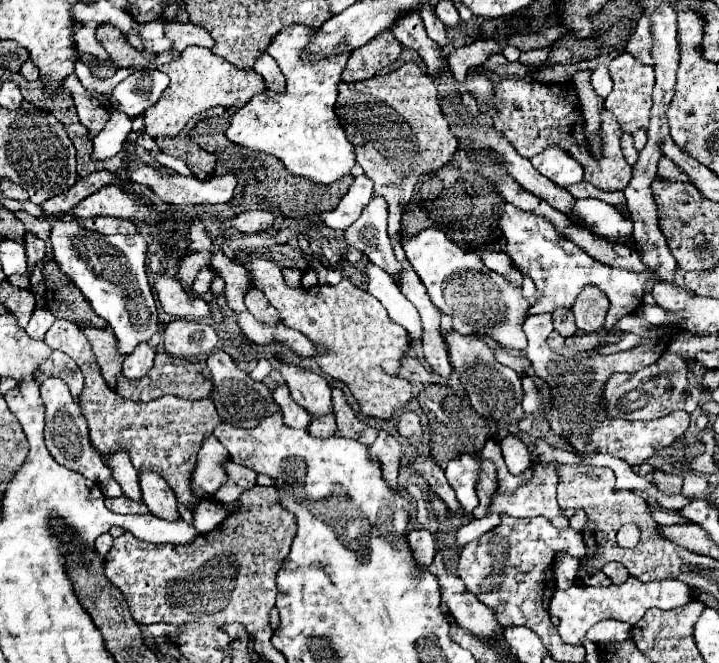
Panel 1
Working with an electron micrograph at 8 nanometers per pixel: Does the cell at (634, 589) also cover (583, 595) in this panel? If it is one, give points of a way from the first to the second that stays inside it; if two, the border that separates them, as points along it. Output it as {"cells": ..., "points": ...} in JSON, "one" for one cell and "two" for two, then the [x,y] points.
{"cells":"one","points":[[608,596]]}

